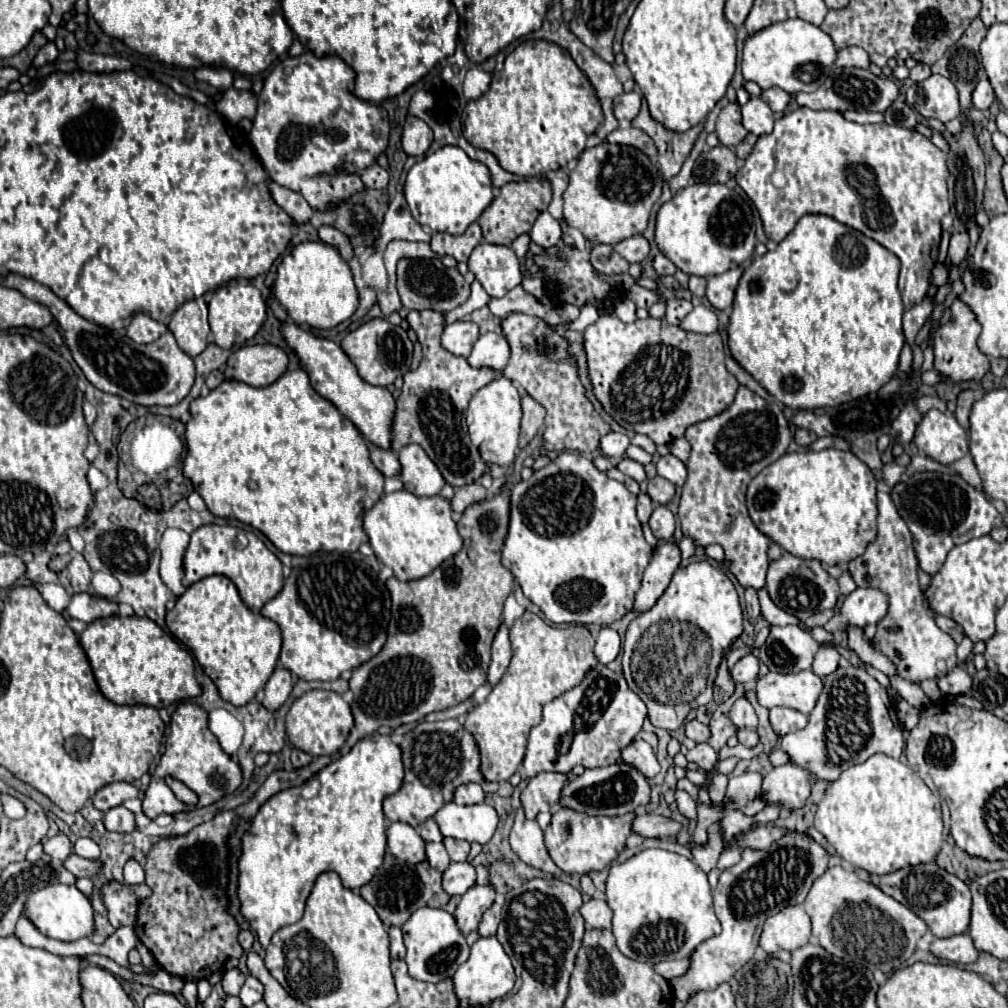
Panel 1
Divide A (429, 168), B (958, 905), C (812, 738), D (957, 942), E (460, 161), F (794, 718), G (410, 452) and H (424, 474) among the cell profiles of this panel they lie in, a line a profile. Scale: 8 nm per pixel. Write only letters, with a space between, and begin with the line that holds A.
A E
B
C
D
F
G H

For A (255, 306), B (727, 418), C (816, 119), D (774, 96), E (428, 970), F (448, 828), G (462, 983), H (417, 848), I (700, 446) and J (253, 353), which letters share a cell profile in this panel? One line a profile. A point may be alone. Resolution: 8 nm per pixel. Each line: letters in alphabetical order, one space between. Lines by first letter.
A
B I
C
D
E
F
G
H
J

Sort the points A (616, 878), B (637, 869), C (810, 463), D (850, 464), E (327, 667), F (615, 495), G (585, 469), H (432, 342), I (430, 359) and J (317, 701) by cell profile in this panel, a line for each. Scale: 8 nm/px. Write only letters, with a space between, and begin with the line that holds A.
A B
C D
E
F G
H I
J

